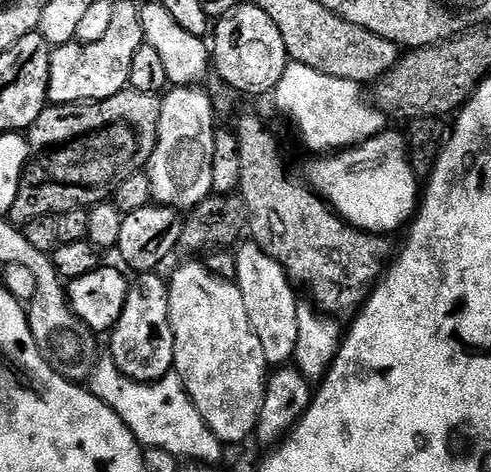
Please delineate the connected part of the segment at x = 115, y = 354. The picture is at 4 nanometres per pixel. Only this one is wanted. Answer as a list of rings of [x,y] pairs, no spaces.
[[[143,272],[127,287],[125,308],[117,324],[109,331],[109,356],[125,376],[138,382],[160,382],[175,365],[175,341],[169,316],[168,283],[155,272]]]

